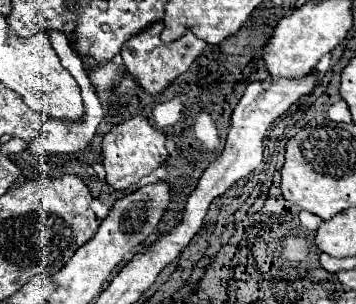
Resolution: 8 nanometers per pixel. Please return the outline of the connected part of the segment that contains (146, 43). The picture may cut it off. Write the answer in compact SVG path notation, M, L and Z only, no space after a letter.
M151 25L147 33L139 33L139 37L131 37L131 41L127 41L121 53L127 73L149 95L161 95L179 75L183 75L189 69L195 57L205 49L205 41L199 41L193 33L187 33L187 37L181 37L179 41L175 41L175 45L163 45L159 35L161 35L161 25Z

